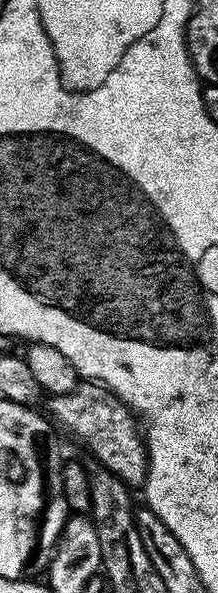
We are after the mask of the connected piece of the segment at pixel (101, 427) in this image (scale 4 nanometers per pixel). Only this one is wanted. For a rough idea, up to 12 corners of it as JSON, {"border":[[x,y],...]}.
{"border":[[80,382],[46,414],[131,489],[147,479],[135,412]]}

